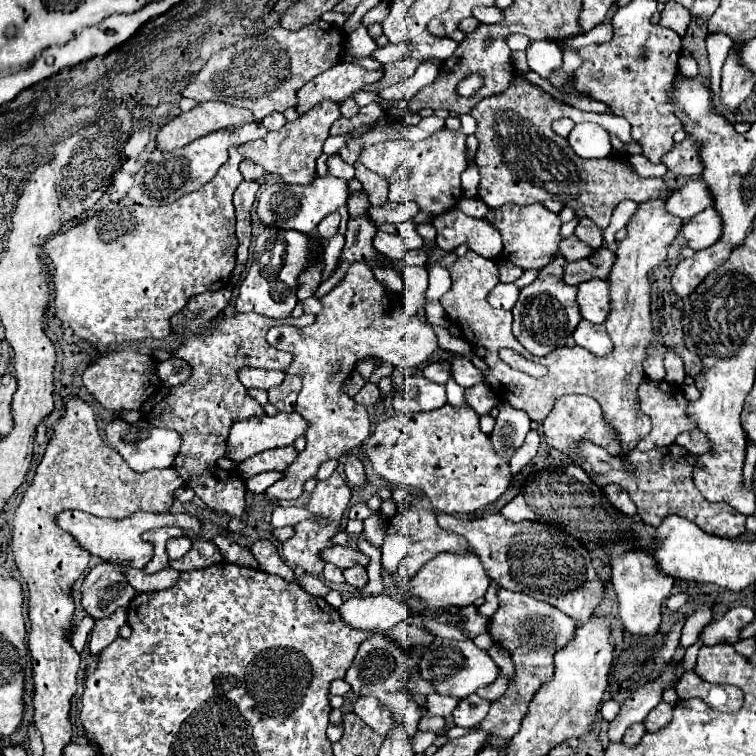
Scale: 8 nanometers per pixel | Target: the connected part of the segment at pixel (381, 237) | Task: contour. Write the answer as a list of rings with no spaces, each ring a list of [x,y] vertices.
[[[378,232],[374,238],[374,248],[382,252],[391,264],[401,261],[406,254],[404,240],[398,234],[388,234],[388,232]]]

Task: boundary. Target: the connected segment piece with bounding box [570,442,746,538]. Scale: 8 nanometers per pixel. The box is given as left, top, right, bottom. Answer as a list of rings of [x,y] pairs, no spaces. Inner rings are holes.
[[[582,442],[580,454],[576,458],[570,458],[574,464],[582,466],[588,474],[596,474],[596,484],[606,486],[608,482],[616,482],[632,494],[634,504],[638,506],[638,516],[646,524],[660,522],[664,514],[680,514],[682,518],[688,518],[690,522],[696,522],[704,532],[716,534],[722,538],[736,538],[744,532],[746,516],[732,510],[724,502],[708,502],[702,498],[702,494],[696,490],[692,482],[692,472],[696,466],[696,454],[688,452],[684,446],[668,444],[668,446],[656,446],[654,450],[640,452],[632,450],[628,456],[610,456],[606,450],[600,450],[598,446],[592,446],[590,442]],[[624,464],[632,464],[634,470],[626,470]]]

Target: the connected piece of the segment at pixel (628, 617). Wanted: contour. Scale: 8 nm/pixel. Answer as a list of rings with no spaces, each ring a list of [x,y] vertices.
[[[628,552],[624,558],[616,558],[616,562],[612,562],[612,586],[618,596],[618,610],[626,630],[636,636],[654,636],[660,628],[662,604],[672,592],[674,578],[656,574],[656,568],[652,568],[652,558],[648,558],[648,554]]]

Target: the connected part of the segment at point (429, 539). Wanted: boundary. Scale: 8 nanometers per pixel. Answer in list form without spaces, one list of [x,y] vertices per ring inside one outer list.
[[[410,506],[404,514],[396,514],[390,522],[388,522],[388,534],[398,532],[402,536],[412,538],[412,546],[410,552],[406,554],[406,558],[400,562],[398,566],[398,576],[402,578],[402,582],[408,582],[428,560],[432,560],[436,554],[440,552],[462,552],[468,550],[468,542],[464,542],[464,538],[460,538],[454,532],[446,532],[436,524],[436,514],[430,508],[424,506]]]

